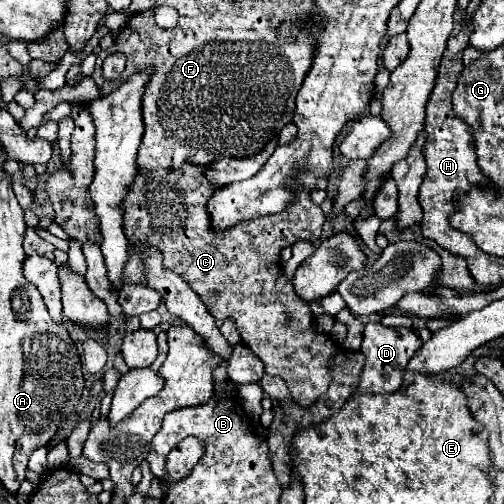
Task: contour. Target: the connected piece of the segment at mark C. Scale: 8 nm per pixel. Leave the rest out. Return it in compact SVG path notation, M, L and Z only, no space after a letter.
M184 164L184 168L178 170L136 170L138 172L134 176L134 182L128 188L126 198L122 200L122 228L130 244L128 262L122 272L122 284L144 284L144 264L140 260L140 254L136 254L134 246L136 242L152 244L156 250L162 252L164 268L184 278L190 284L190 288L196 290L196 294L202 298L202 302L216 320L230 318L236 322L242 342L264 362L266 374L280 376L288 384L288 390L292 392L292 398L300 408L312 406L328 390L328 364L330 358L336 356L338 346L328 334L318 332L310 306L296 296L292 282L282 272L280 252L298 240L316 242L322 236L322 226L326 220L322 208L314 206L314 202L310 200L310 192L300 192L300 200L296 200L296 204L292 204L288 212L278 212L276 216L258 216L256 220L244 220L244 224L236 224L236 228L228 228L228 232L212 232L212 222L208 220L206 204L212 198L212 192L216 192L216 184L204 178L206 168L200 168L200 164Z

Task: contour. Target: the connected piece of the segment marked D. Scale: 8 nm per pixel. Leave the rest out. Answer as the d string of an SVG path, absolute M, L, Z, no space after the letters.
M368 322L364 328L364 340L360 348L362 354L366 356L366 364L356 392L376 392L376 394L396 392L402 384L406 364L410 362L410 358L416 354L420 346L422 346L422 340L410 328L386 328L382 324Z

